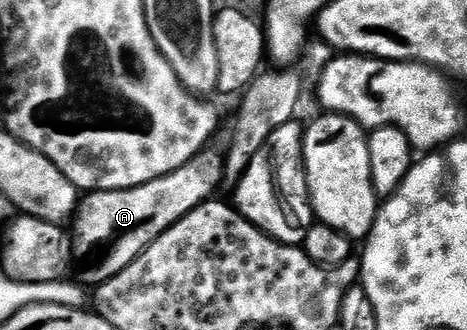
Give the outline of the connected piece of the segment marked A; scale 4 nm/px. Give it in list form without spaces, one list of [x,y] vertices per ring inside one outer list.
[[[203,150],[194,159],[188,161],[183,168],[177,168],[172,174],[161,176],[158,180],[148,182],[144,186],[136,186],[128,190],[112,190],[111,192],[92,192],[81,197],[80,203],[72,217],[72,256],[82,260],[81,283],[86,286],[97,286],[108,282],[120,270],[124,270],[138,255],[148,247],[160,234],[164,234],[180,218],[184,218],[193,208],[199,208],[215,195],[218,183],[224,180],[224,164],[218,160],[211,150]]]

